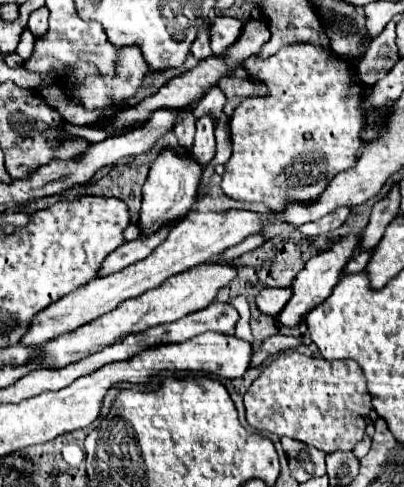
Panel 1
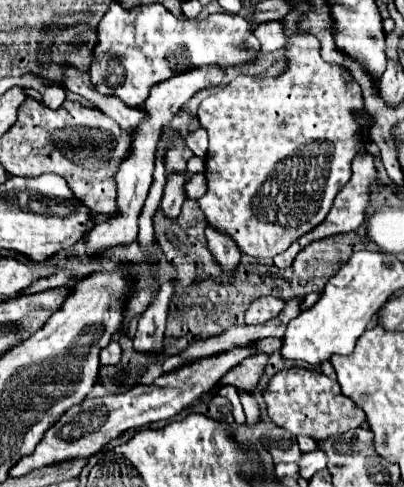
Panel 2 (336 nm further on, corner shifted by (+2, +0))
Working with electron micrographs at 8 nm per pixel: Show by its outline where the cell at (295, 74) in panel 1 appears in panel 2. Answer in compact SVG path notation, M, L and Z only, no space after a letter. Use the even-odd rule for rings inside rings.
M310 33L288 35L284 55L288 57L288 71L282 73L280 77L260 79L260 77L238 75L232 83L228 83L226 87L222 87L216 95L210 95L208 99L204 99L200 103L200 109L198 109L198 121L206 129L208 139L210 139L210 149L208 149L208 155L206 155L206 171L204 171L204 175L208 179L208 191L206 191L204 197L198 199L198 207L204 211L208 225L212 225L222 235L228 235L238 245L238 249L242 253L246 253L250 257L256 257L256 259L276 257L278 253L286 251L298 237L302 237L304 233L308 233L310 229L314 229L316 225L320 225L326 219L326 215L328 215L328 211L332 207L332 201L334 201L336 193L350 179L350 163L352 163L352 157L362 147L362 141L358 137L360 125L358 125L356 117L352 115L352 111L364 107L360 85L354 79L350 79L350 75L340 65L326 63L320 57L320 41L316 37L312 37Z

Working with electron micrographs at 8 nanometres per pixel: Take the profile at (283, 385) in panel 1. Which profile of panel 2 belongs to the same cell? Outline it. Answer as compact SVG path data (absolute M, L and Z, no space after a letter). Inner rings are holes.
M286 369L272 377L268 389L264 391L264 399L268 405L268 415L272 421L294 433L294 435L308 435L312 439L324 441L330 435L346 433L350 429L358 429L364 423L364 413L342 395L340 385L328 379L320 371L310 369Z

